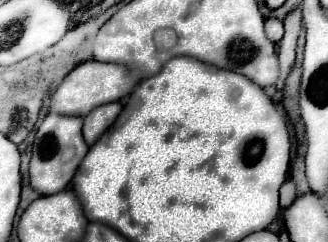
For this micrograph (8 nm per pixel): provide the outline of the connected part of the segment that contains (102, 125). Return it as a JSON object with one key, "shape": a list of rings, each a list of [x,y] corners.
{"shape":[[[107,103],[107,105],[101,105],[101,107],[93,109],[85,117],[85,125],[83,125],[85,143],[93,145],[103,135],[103,131],[107,131],[113,125],[113,121],[119,117],[121,109],[123,109],[121,103]]]}

